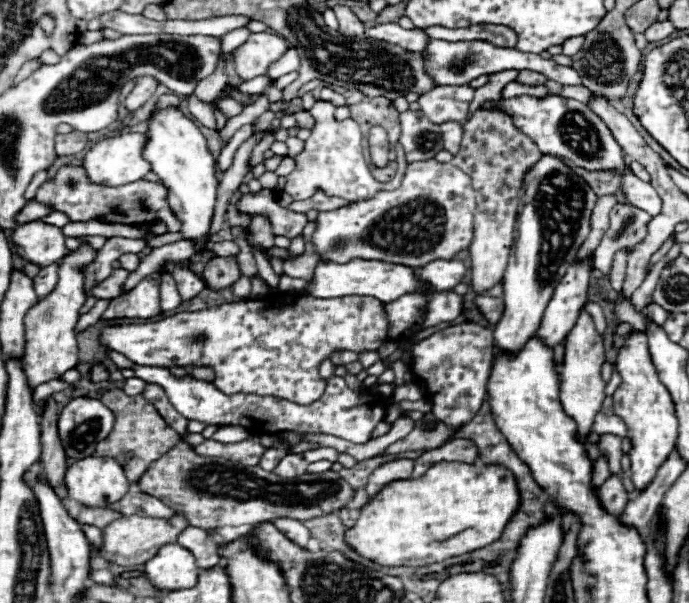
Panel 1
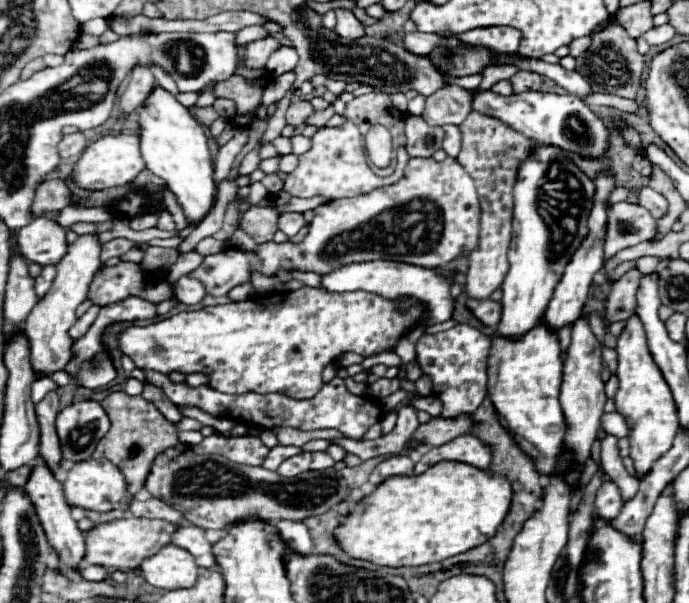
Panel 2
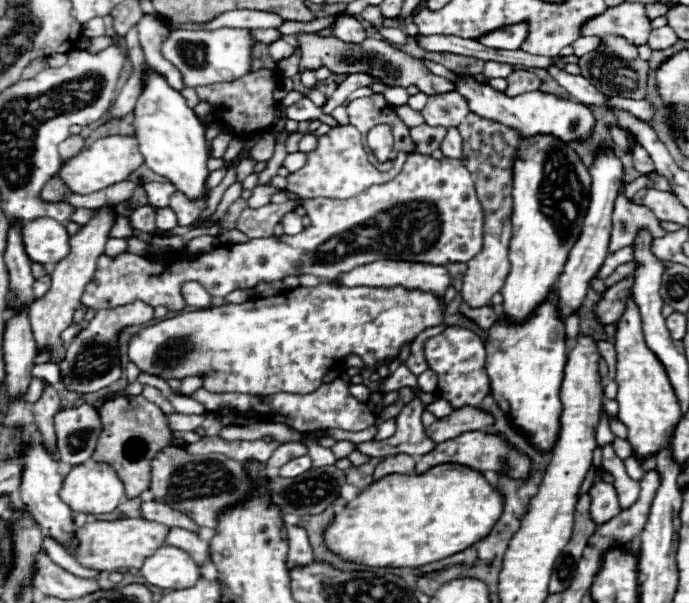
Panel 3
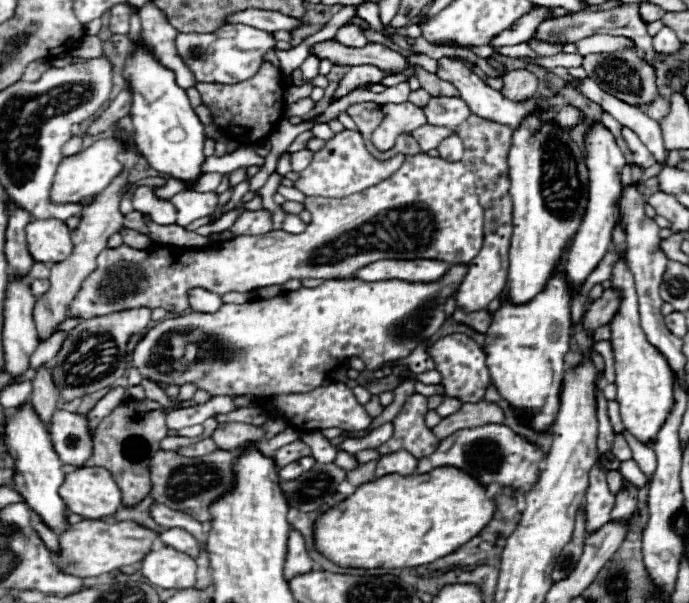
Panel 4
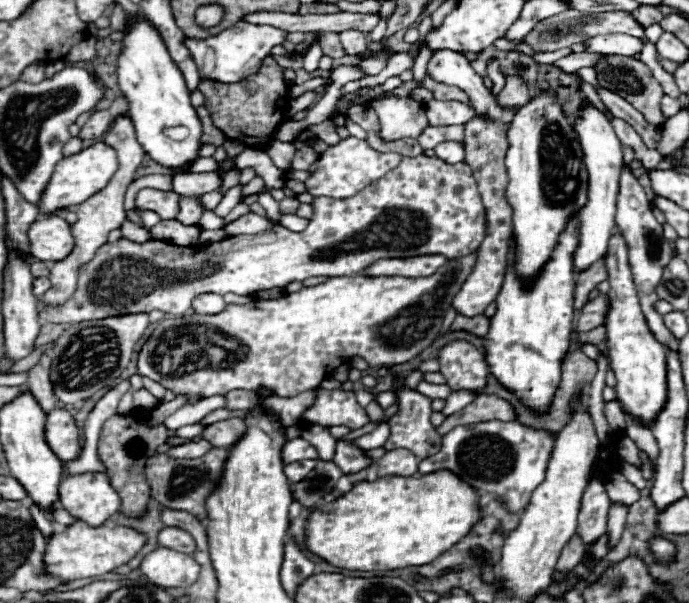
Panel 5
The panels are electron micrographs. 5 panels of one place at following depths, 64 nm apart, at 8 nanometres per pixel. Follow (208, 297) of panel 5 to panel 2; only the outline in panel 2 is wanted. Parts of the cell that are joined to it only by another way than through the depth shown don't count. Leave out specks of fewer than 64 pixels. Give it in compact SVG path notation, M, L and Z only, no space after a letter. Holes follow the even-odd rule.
M182 276L178 280L178 286L176 286L176 296L182 304L198 304L202 298L204 298L206 290L204 286L200 284L200 280L194 280L190 276Z

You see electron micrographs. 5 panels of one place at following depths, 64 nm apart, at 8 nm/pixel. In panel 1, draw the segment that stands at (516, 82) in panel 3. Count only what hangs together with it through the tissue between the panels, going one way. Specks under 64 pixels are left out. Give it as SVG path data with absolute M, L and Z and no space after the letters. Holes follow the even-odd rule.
M520 72L518 74L518 78L516 78L518 82L522 82L522 84L528 84L528 86L540 86L540 84L546 84L546 76L542 76L540 72Z

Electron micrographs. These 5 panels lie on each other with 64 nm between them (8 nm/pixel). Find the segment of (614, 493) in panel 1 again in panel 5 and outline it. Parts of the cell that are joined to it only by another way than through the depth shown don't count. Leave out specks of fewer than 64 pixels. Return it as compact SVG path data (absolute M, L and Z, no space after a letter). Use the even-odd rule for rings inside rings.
M590 480L584 496L582 496L582 508L578 514L578 534L582 536L584 544L594 542L598 536L606 532L608 522L608 508L610 498L606 494L606 486L602 480Z

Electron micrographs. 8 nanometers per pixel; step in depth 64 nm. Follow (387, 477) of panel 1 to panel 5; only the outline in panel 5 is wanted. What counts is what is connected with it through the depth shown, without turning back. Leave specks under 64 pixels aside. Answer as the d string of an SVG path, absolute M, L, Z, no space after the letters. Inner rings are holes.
M394 450L386 452L378 462L378 476L412 476L418 472L420 460L410 450Z

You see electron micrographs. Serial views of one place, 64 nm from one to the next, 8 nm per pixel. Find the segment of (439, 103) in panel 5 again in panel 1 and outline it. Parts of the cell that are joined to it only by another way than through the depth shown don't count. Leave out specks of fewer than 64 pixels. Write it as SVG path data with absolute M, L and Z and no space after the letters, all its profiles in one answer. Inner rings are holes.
M440 86L432 88L426 92L426 96L418 98L420 110L424 116L428 116L432 122L440 124L444 120L464 120L468 114L468 106L474 98L474 88L472 86Z

